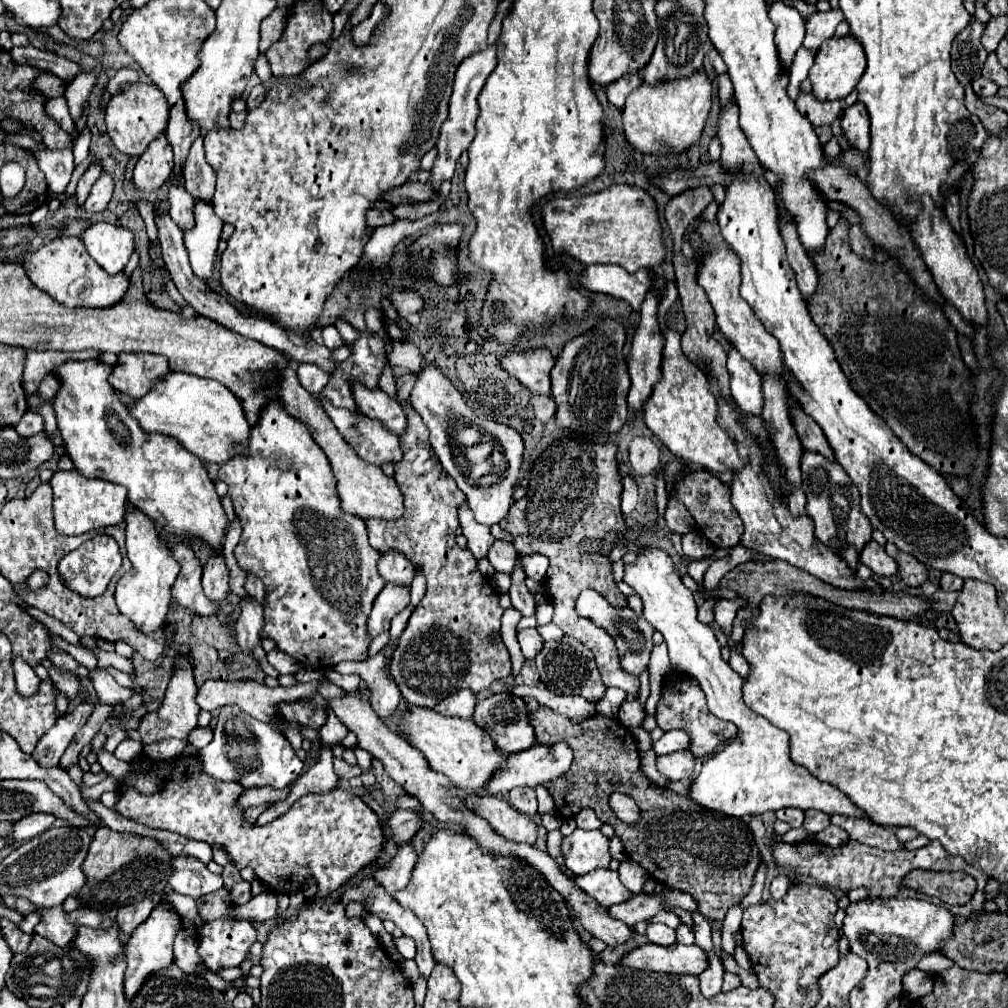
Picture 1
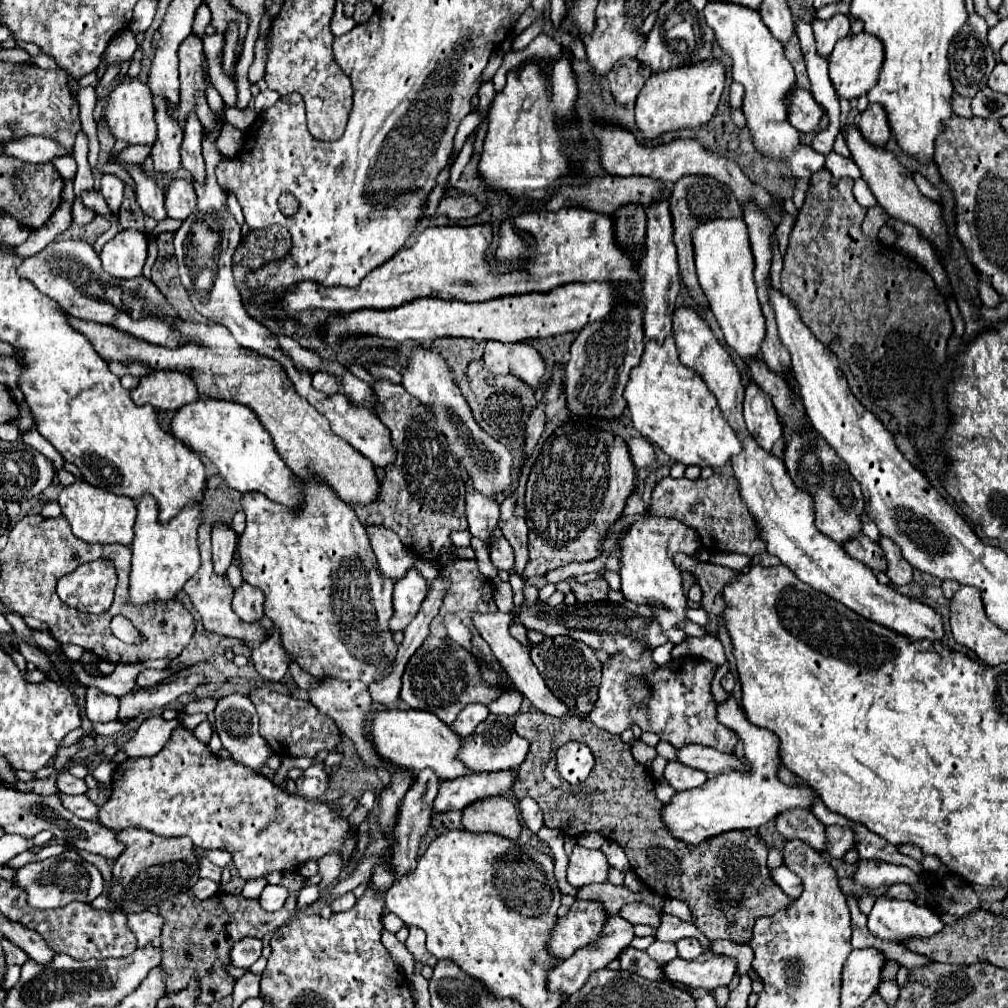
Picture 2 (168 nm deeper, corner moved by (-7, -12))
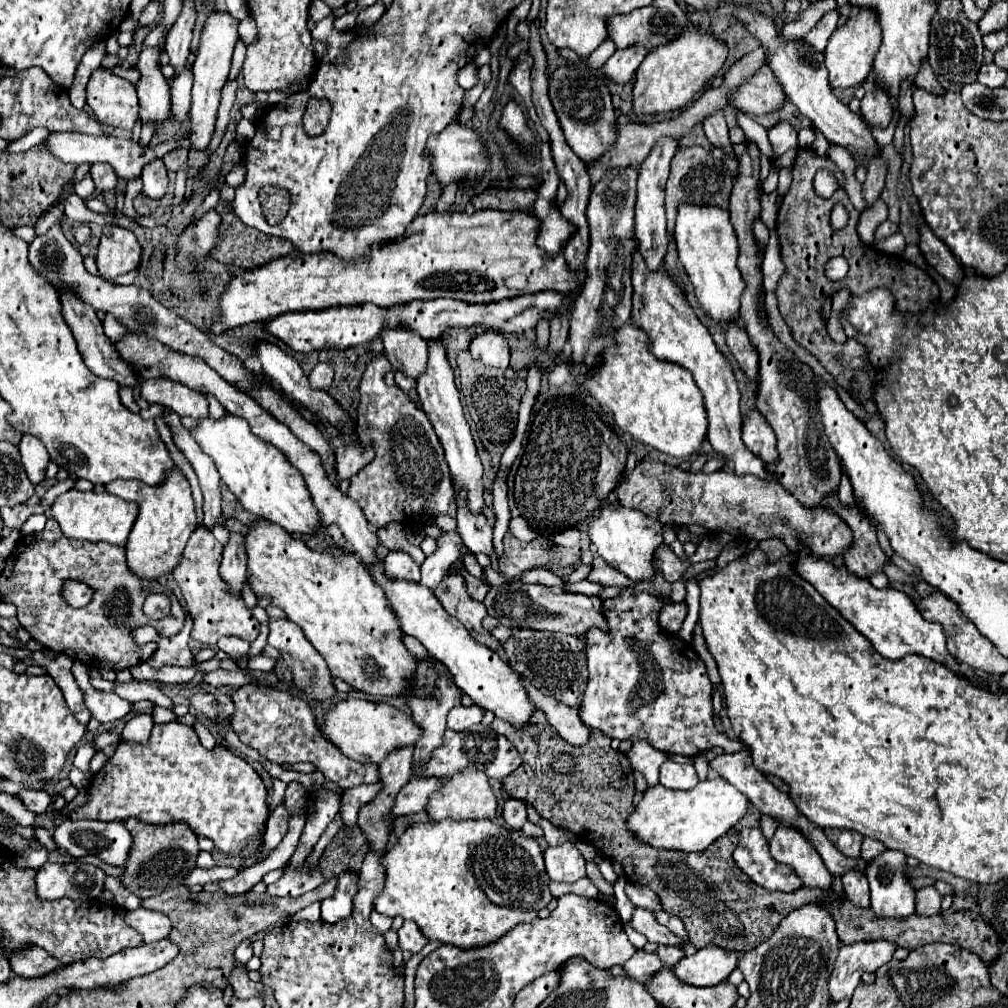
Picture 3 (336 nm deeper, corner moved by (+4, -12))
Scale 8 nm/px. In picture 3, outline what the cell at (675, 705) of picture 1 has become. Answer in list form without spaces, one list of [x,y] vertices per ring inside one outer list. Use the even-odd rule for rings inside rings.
[[[622,588],[620,594],[612,600],[602,602],[602,614],[606,618],[608,630],[588,628],[586,642],[586,660],[588,660],[588,686],[580,706],[580,718],[586,726],[604,732],[610,738],[618,740],[646,740],[656,750],[666,754],[698,756],[714,746],[724,748],[724,752],[738,752],[746,748],[738,740],[728,740],[714,728],[712,720],[712,684],[706,674],[706,666],[692,648],[690,642],[680,640],[676,634],[660,628],[658,612],[664,602],[650,594],[634,588]]]

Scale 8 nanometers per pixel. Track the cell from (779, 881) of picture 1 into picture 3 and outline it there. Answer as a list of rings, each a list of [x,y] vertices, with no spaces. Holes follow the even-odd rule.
[[[742,828],[740,842],[732,854],[736,866],[748,874],[748,878],[766,888],[778,892],[794,892],[802,888],[802,880],[780,862],[774,862],[768,850],[768,840],[760,828]]]

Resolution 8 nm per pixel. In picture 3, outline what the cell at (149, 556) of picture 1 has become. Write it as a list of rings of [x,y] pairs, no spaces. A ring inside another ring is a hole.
[[[174,468],[174,470],[168,470],[166,482],[162,482],[162,486],[146,486],[140,480],[116,480],[116,482],[108,482],[104,490],[128,502],[136,502],[140,508],[140,514],[126,542],[128,568],[134,570],[136,576],[148,578],[148,580],[156,580],[172,572],[182,558],[182,550],[190,534],[196,528],[194,500],[192,500],[192,492],[186,476],[178,468]]]

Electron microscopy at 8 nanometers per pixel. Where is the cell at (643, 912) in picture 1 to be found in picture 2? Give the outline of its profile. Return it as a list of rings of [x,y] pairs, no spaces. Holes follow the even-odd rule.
[[[611,916],[607,918],[605,922],[605,930],[601,932],[601,938],[597,938],[597,942],[589,944],[589,946],[583,946],[581,950],[577,950],[577,954],[573,954],[569,960],[561,962],[557,968],[551,970],[549,974],[549,984],[547,988],[553,990],[553,992],[561,992],[565,996],[577,992],[585,982],[587,978],[591,976],[591,972],[599,970],[599,968],[605,968],[611,960],[615,960],[619,956],[619,952],[631,944],[631,940],[635,938],[635,932],[633,932],[633,924],[631,922],[625,922],[621,916]]]

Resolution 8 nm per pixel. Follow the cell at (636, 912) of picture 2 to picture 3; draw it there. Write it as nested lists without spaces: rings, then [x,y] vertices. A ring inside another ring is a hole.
[[[636,908],[630,922],[638,932],[642,932],[648,938],[648,942],[656,942],[656,944],[664,944],[664,946],[686,946],[680,936],[670,932],[666,926],[660,926],[654,920],[654,914],[650,910]]]

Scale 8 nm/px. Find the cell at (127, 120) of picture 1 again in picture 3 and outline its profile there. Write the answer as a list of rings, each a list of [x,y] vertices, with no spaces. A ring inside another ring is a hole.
[[[96,68],[86,84],[86,102],[100,124],[132,130],[138,118],[136,88],[106,68]]]

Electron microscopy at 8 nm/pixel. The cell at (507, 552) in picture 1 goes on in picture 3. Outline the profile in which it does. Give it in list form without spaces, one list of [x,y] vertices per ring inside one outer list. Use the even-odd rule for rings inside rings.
[[[456,490],[456,524],[458,524],[458,536],[462,538],[464,546],[478,554],[490,554],[492,552],[492,526],[488,524],[484,514],[472,514],[466,506],[466,494],[462,490]]]

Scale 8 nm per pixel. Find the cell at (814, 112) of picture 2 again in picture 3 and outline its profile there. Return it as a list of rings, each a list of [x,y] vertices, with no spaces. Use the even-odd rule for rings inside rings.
[[[768,66],[756,70],[744,84],[730,94],[730,104],[746,114],[768,114],[784,104],[786,96]]]

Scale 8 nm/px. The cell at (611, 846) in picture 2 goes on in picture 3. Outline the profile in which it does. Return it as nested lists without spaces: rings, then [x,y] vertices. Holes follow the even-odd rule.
[[[620,876],[620,878],[616,880],[614,894],[616,894],[616,910],[618,910],[620,918],[622,918],[622,922],[628,922],[628,920],[630,920],[630,914],[634,912],[636,906],[634,906],[634,904],[628,900],[628,896],[624,894],[624,884],[626,884],[626,878]]]

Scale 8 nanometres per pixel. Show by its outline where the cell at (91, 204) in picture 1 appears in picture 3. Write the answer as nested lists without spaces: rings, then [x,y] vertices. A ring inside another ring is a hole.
[[[100,162],[94,164],[92,170],[90,170],[90,176],[92,176],[96,188],[102,190],[102,192],[116,188],[116,180],[118,180],[118,178],[116,178],[116,174],[110,170],[110,166],[106,166],[106,164],[100,164]]]

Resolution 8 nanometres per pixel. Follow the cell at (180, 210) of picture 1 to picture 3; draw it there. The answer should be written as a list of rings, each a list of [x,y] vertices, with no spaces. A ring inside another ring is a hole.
[[[162,158],[146,164],[146,170],[142,170],[142,182],[144,182],[144,194],[148,198],[160,200],[166,194],[168,170],[166,170]]]

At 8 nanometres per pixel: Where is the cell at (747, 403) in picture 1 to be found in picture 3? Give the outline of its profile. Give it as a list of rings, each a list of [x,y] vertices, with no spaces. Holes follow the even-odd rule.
[[[750,412],[744,420],[742,430],[744,444],[766,464],[778,462],[778,450],[776,450],[776,436],[774,430],[770,430],[770,424],[762,418],[760,412]]]

